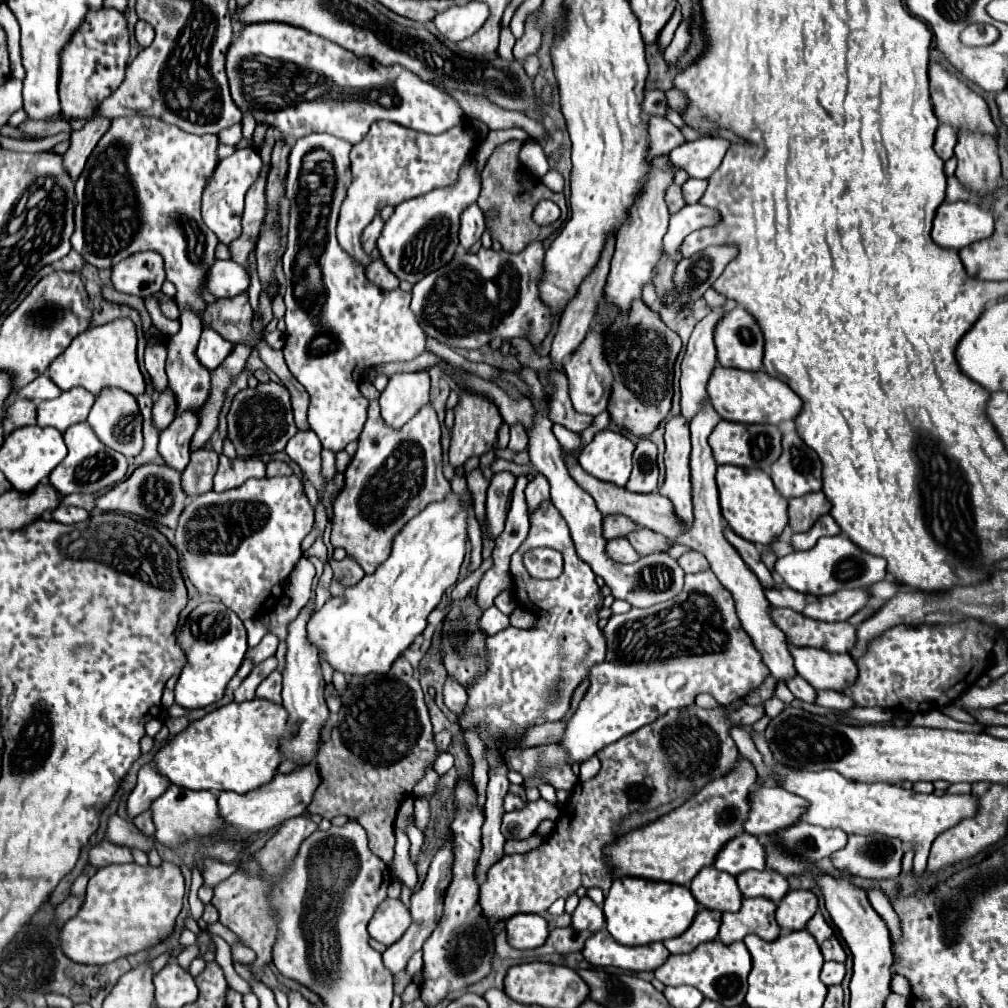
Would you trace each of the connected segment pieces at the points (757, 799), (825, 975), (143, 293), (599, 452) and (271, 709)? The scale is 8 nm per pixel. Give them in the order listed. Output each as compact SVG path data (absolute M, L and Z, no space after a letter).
M759 786L751 792L751 812L745 832L761 836L787 830L801 820L809 802L779 786Z
M825 962L823 970L821 970L821 980L825 986L833 986L833 984L841 984L845 976L845 964L841 962Z
M139 252L113 266L111 274L117 292L147 298L161 290L165 282L163 258L157 252Z
M601 430L595 434L591 444L587 444L579 456L581 468L603 480L617 486L625 486L631 476L631 456L635 444L619 432Z
M253 698L247 702L231 702L221 708L215 708L201 720L191 722L181 734L177 734L173 740L163 744L163 748L155 756L157 770L167 776L175 786L189 788L189 790L211 790L211 792L223 792L233 790L237 794L251 792L267 782L273 780L277 766L281 764L281 738L291 738L291 734L297 730L297 726L289 722L287 710L271 700L265 698Z

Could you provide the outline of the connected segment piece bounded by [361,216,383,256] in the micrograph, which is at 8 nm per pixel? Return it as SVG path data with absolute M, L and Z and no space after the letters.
M377 216L365 230L363 230L363 236L361 236L361 246L363 250L371 256L377 248L377 238L381 236L381 230L383 230L383 220L381 216Z

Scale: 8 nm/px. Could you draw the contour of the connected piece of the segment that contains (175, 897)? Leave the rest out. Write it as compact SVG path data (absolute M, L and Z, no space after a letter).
M161 862L161 866L139 866L139 864L111 864L105 868L99 868L95 876L89 878L87 884L87 896L79 910L79 914L61 930L61 946L63 952L77 960L79 964L107 964L111 960L117 960L121 956L131 956L137 952L143 952L151 948L157 942L165 942L175 928L175 918L181 912L181 900L183 900L183 874L177 864L173 862Z

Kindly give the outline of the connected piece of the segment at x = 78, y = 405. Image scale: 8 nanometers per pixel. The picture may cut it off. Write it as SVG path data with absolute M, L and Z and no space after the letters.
M71 388L55 400L43 400L37 404L37 424L41 428L53 426L59 432L65 432L69 426L87 420L93 402L95 396L85 388Z

